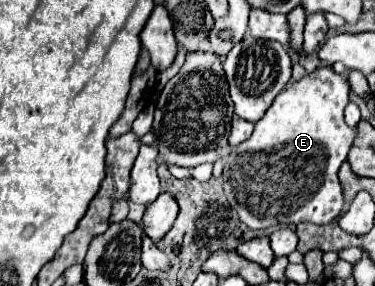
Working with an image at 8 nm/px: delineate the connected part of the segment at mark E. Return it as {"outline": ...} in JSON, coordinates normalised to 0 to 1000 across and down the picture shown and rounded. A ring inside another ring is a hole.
{"outline":[[[875,220],[848,227],[832,255],[741,325],[709,402],[677,437],[677,465],[667,472],[667,486],[624,514],[597,570],[597,682],[608,710],[635,738],[645,780],[656,780],[667,801],[709,801],[731,787],[757,794],[768,780],[789,787],[800,773],[864,787],[907,752],[917,696],[912,654],[901,640],[901,591],[923,563],[923,542],[949,472],[944,451],[933,451],[912,416],[912,388],[923,360],[933,360],[928,332],[928,248],[901,262]]]}

